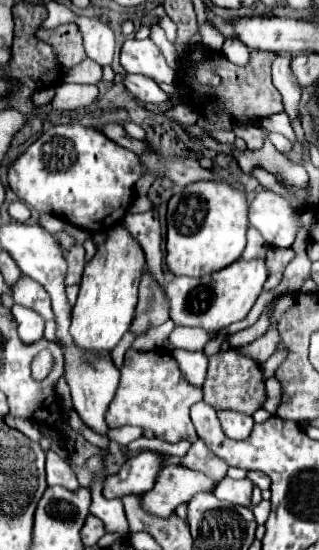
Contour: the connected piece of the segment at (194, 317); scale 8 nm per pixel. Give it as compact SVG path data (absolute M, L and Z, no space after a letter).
M239 258L227 268L213 274L205 274L201 278L173 276L165 286L171 306L171 320L181 326L199 326L211 332L219 332L221 328L229 326L231 322L239 322L249 314L249 310L253 308L255 300L263 290L267 274L269 272L263 258L253 260Z

